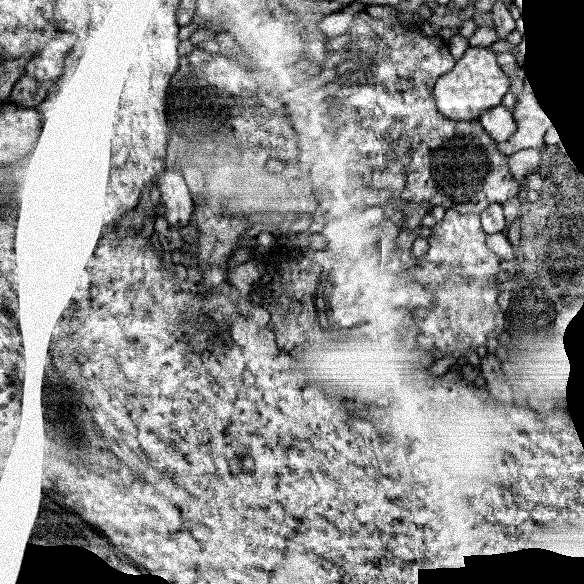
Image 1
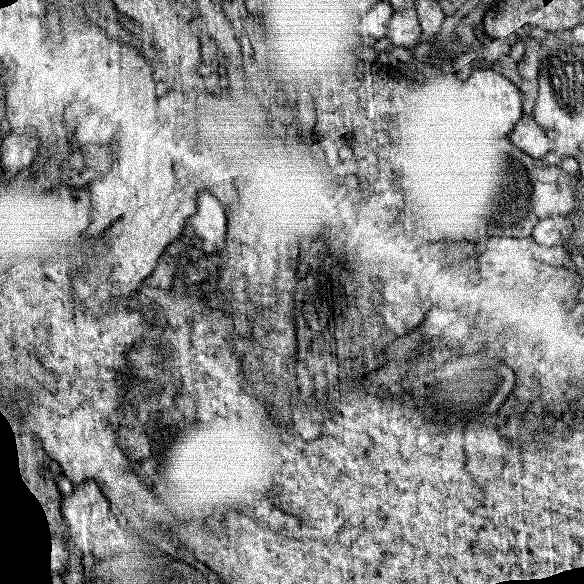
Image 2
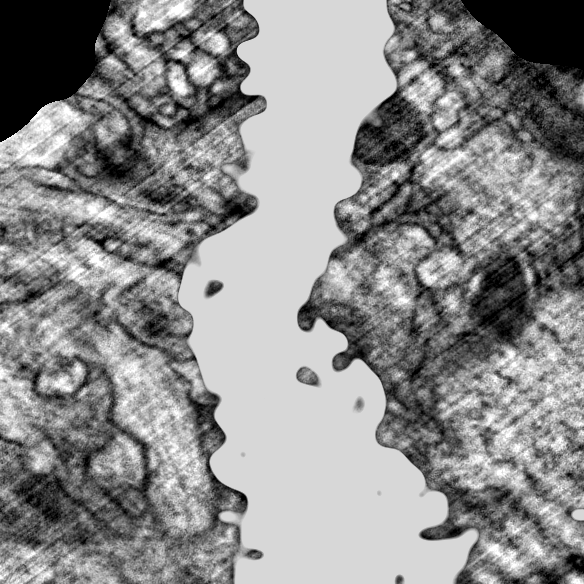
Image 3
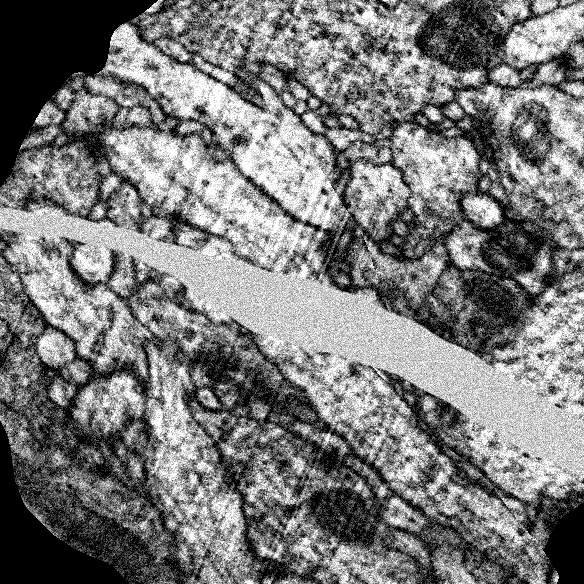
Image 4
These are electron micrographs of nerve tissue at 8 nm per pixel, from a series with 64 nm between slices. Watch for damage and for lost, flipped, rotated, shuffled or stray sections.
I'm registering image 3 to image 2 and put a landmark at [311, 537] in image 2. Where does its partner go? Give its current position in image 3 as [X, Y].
[515, 500]

